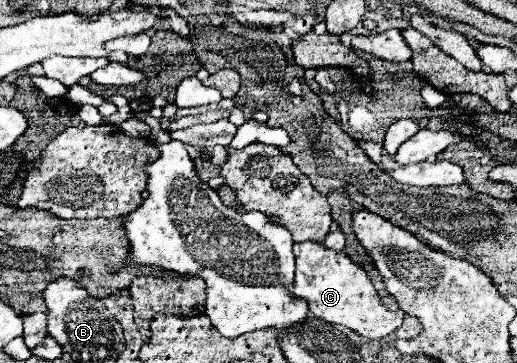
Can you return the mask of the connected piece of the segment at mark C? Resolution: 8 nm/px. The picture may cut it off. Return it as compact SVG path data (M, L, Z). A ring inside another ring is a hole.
M305 241L293 245L295 255L295 281L291 295L297 299L305 299L309 311L335 325L343 325L353 329L365 339L381 339L399 329L405 313L401 309L389 311L381 305L373 283L361 265L353 263L345 253L337 253L331 249L323 249L319 243Z

